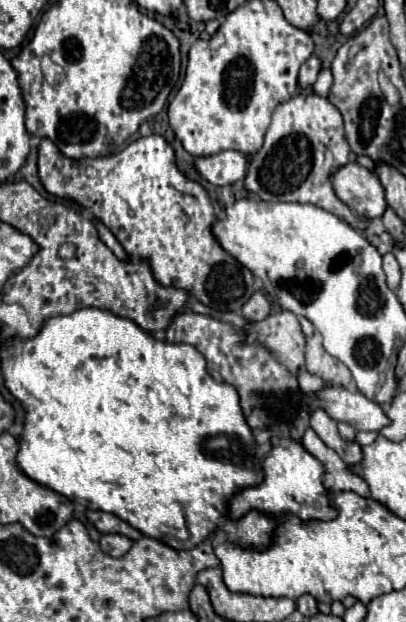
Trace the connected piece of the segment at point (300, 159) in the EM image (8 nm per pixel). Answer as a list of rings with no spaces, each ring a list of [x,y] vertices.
[[[314,92],[296,94],[288,102],[280,104],[272,114],[272,124],[266,130],[264,146],[252,156],[246,188],[258,194],[262,200],[272,202],[300,202],[320,206],[356,230],[366,230],[368,222],[356,216],[348,206],[336,198],[330,176],[348,162],[350,146],[344,136],[344,122],[340,110]]]

